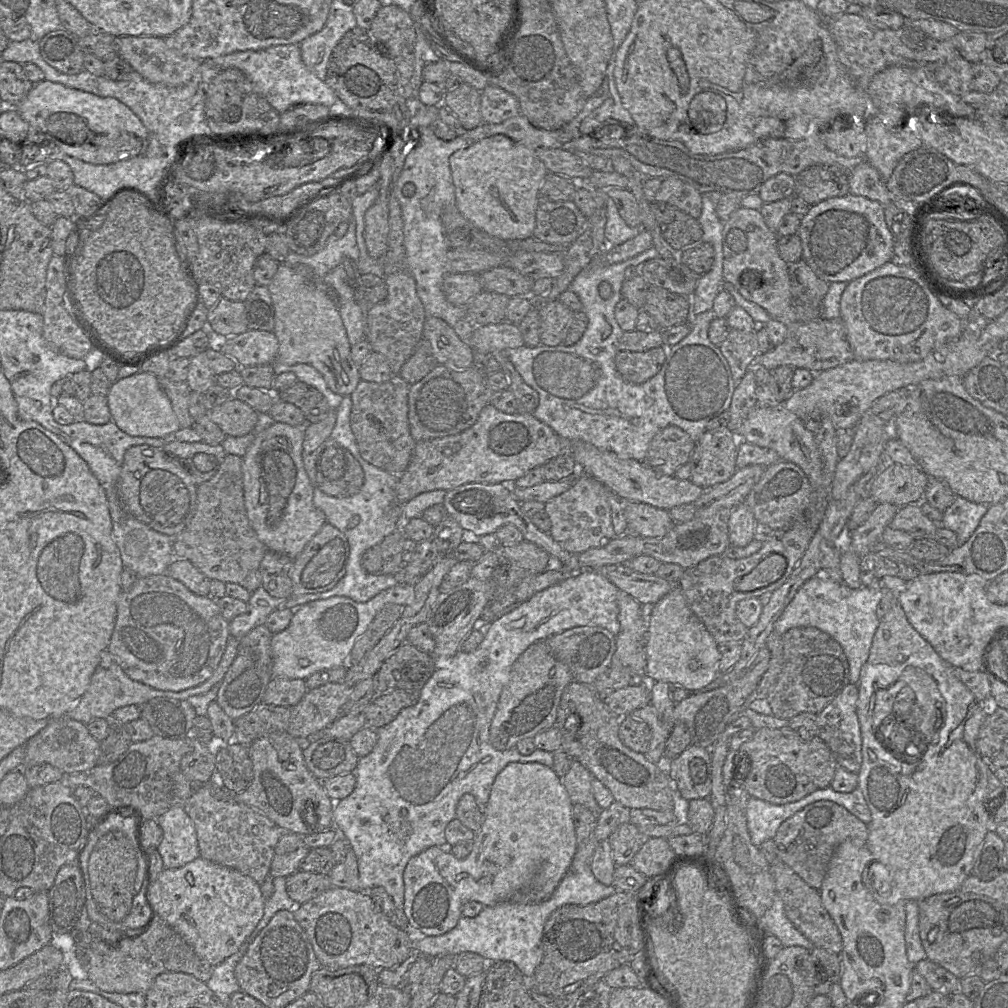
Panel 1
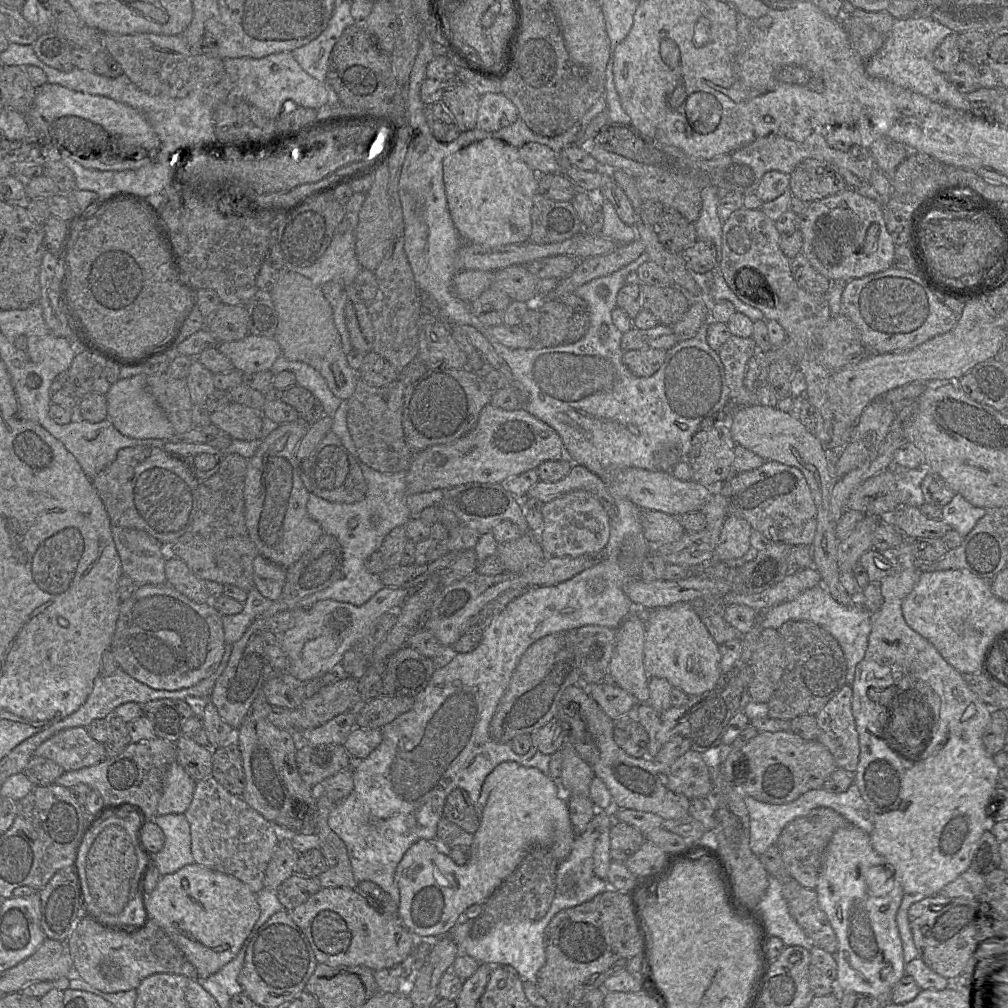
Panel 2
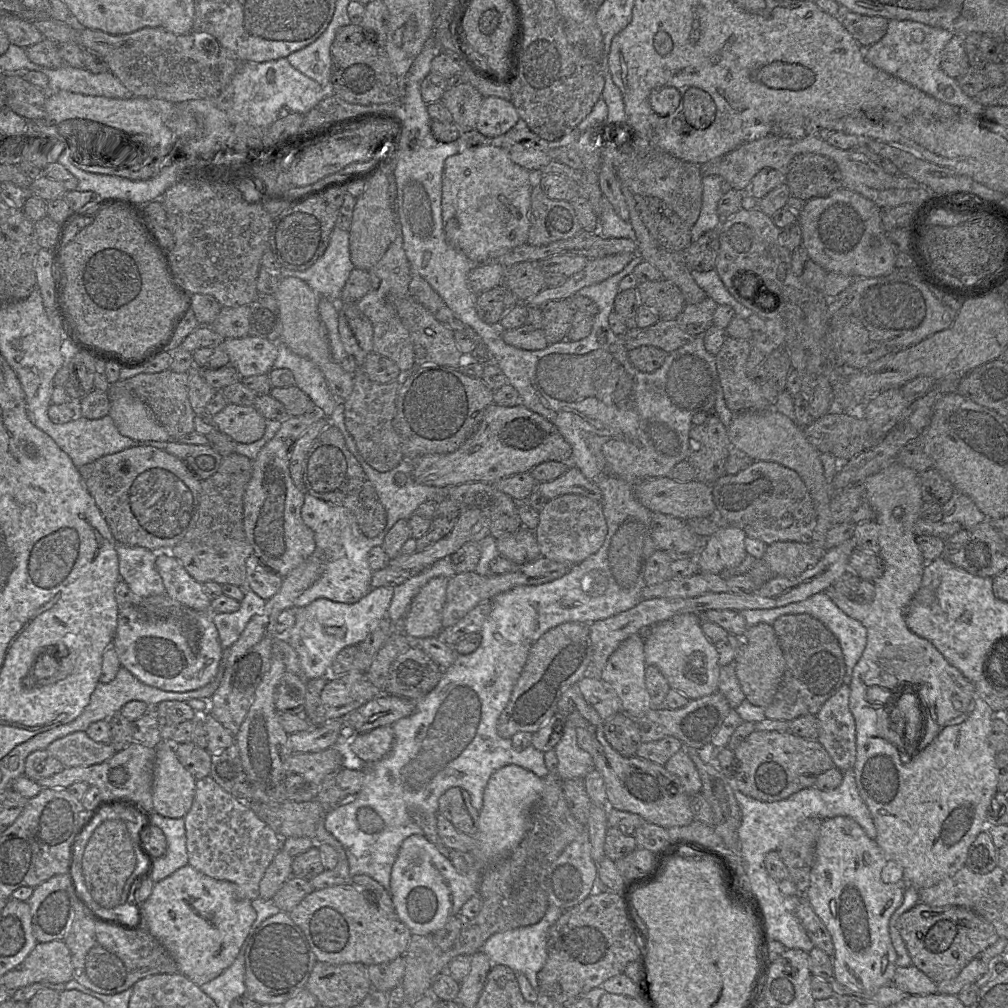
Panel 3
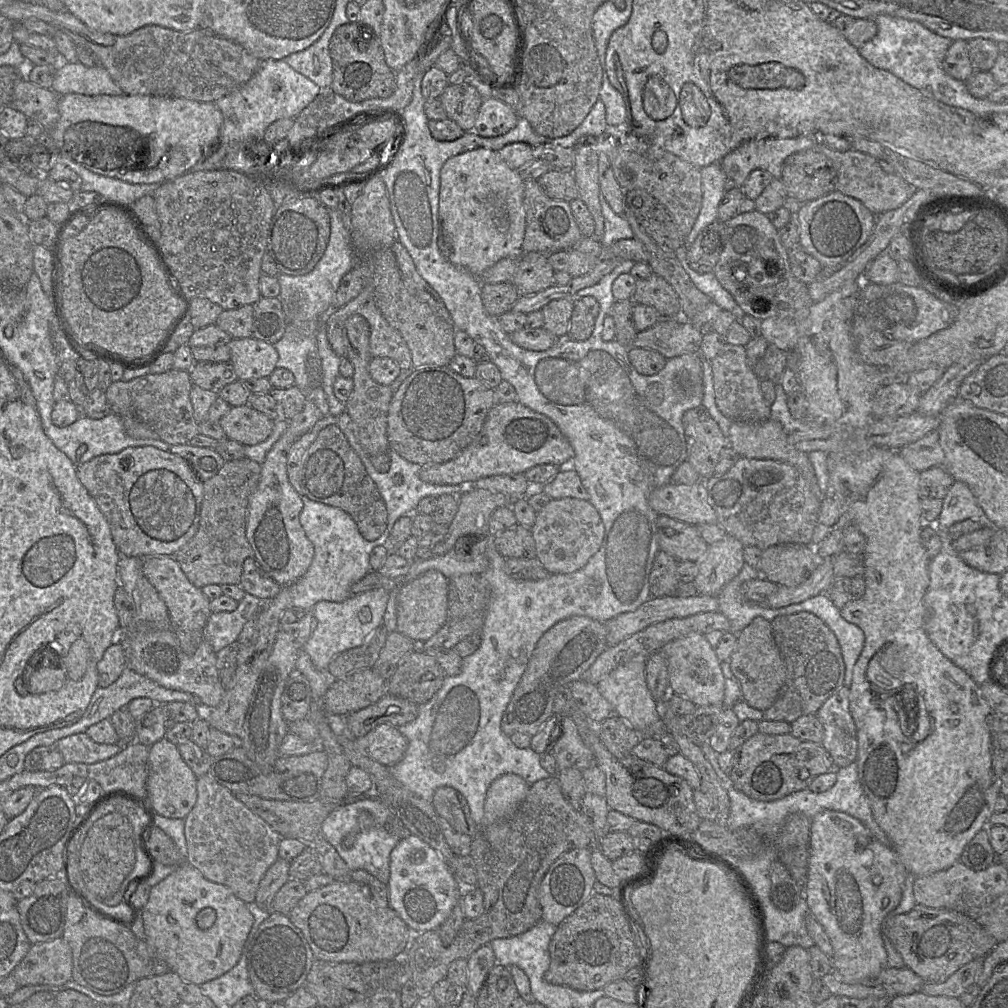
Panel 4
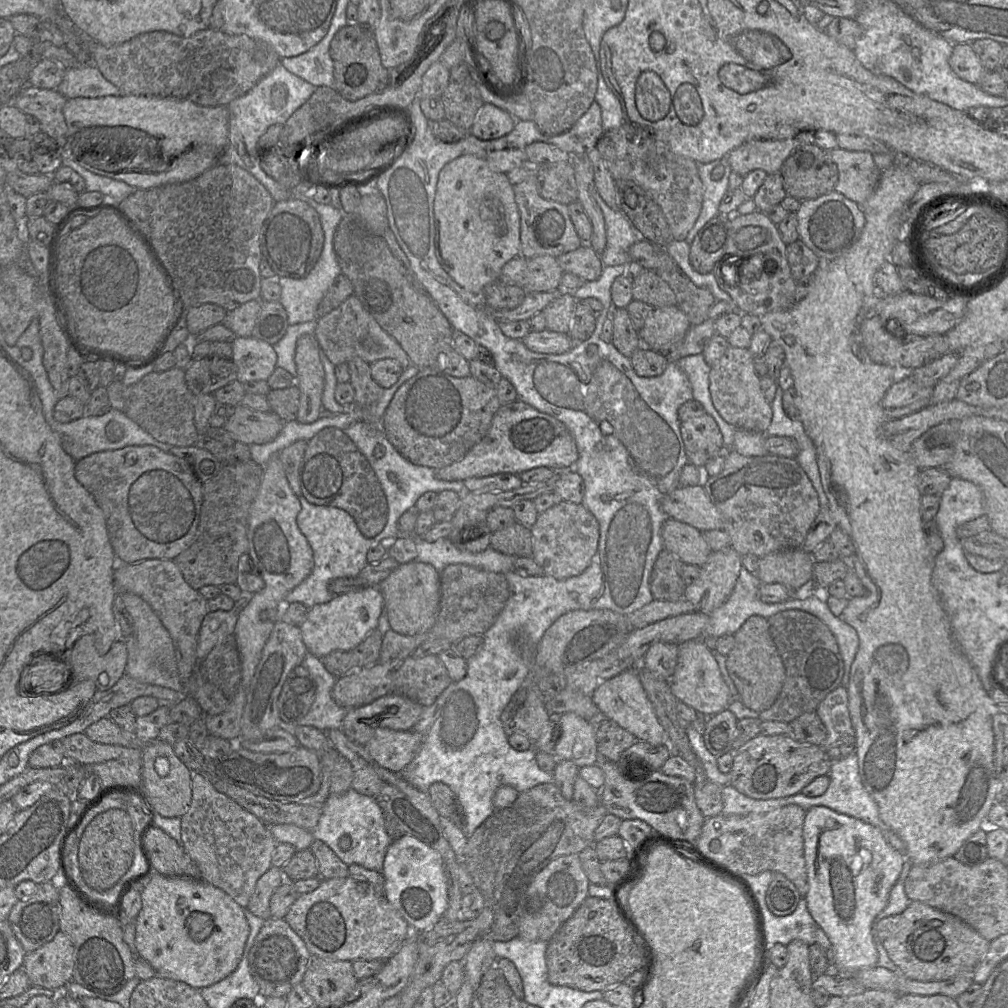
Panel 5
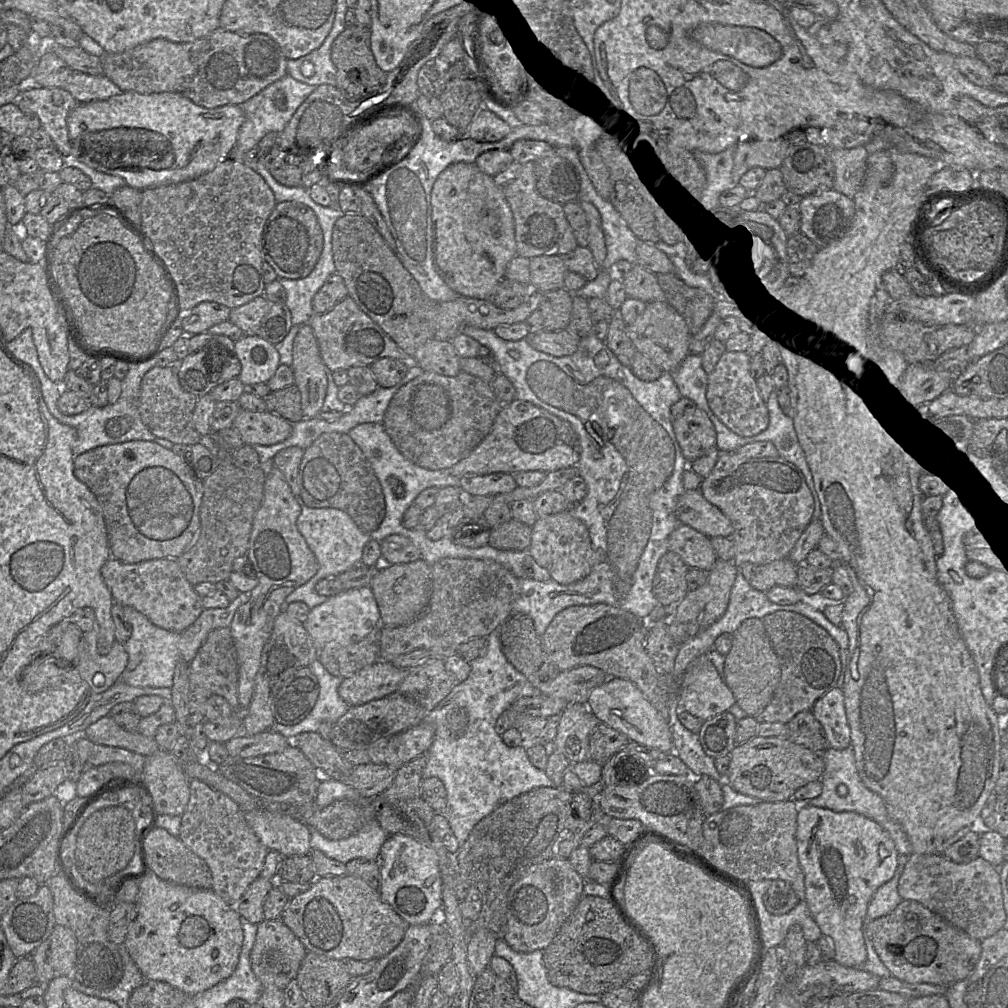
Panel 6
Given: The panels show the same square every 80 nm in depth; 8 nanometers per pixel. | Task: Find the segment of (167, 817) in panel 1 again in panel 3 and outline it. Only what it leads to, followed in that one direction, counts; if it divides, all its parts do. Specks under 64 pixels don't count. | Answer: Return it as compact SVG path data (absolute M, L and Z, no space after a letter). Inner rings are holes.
M152 812L152 818L153 824L162 830L167 840L167 851L163 857L156 859L151 876L157 883L188 865L188 852L184 818L166 818L156 812Z

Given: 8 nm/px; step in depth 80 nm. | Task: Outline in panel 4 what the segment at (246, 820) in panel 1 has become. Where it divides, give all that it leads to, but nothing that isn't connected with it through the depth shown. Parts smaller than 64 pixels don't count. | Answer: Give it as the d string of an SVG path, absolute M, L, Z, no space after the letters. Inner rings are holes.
M206 774L197 778L196 788L196 803L185 818L186 862L197 869L207 880L229 888L244 903L254 902L261 879L279 858L280 835L210 775Z

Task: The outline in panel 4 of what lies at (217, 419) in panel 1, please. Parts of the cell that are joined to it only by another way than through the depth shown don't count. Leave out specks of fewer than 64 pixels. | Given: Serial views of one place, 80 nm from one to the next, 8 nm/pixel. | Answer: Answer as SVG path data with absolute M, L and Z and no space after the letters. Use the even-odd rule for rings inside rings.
M248 404L231 407L219 420L226 438L243 446L265 441L272 433L274 420Z

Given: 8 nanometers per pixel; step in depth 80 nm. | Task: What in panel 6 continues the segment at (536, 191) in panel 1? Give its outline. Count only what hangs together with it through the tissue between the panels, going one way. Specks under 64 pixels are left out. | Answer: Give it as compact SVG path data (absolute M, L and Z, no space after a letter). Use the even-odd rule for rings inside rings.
M458 162L449 165L437 177L431 191L432 206L432 261L435 270L445 283L460 296L489 300L497 285L505 278L505 272L511 260L517 256L515 224L512 210L505 198L503 187L495 184L493 177L480 171L474 163Z

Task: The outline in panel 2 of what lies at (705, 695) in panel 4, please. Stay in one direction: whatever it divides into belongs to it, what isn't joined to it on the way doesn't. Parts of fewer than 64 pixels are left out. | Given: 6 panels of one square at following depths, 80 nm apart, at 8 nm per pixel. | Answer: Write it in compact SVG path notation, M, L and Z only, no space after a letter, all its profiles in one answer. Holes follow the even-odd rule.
M678 602L650 611L646 618L643 658L648 677L665 678L673 687L689 696L701 695L716 688L722 674L719 645L691 603Z

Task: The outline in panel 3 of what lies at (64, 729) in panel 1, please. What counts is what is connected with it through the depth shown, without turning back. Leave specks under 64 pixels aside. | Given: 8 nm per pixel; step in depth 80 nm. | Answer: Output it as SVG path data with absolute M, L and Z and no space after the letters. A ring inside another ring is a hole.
M77 731L57 739L46 750L65 768L100 764L116 753L110 744L93 741L85 731Z

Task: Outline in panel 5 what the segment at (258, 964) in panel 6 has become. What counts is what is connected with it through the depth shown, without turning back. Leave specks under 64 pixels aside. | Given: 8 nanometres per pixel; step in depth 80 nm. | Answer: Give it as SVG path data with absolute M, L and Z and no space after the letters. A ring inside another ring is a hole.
M284 919L265 920L248 954L251 974L260 988L260 999L285 998L295 985L301 984L310 957L302 938Z

